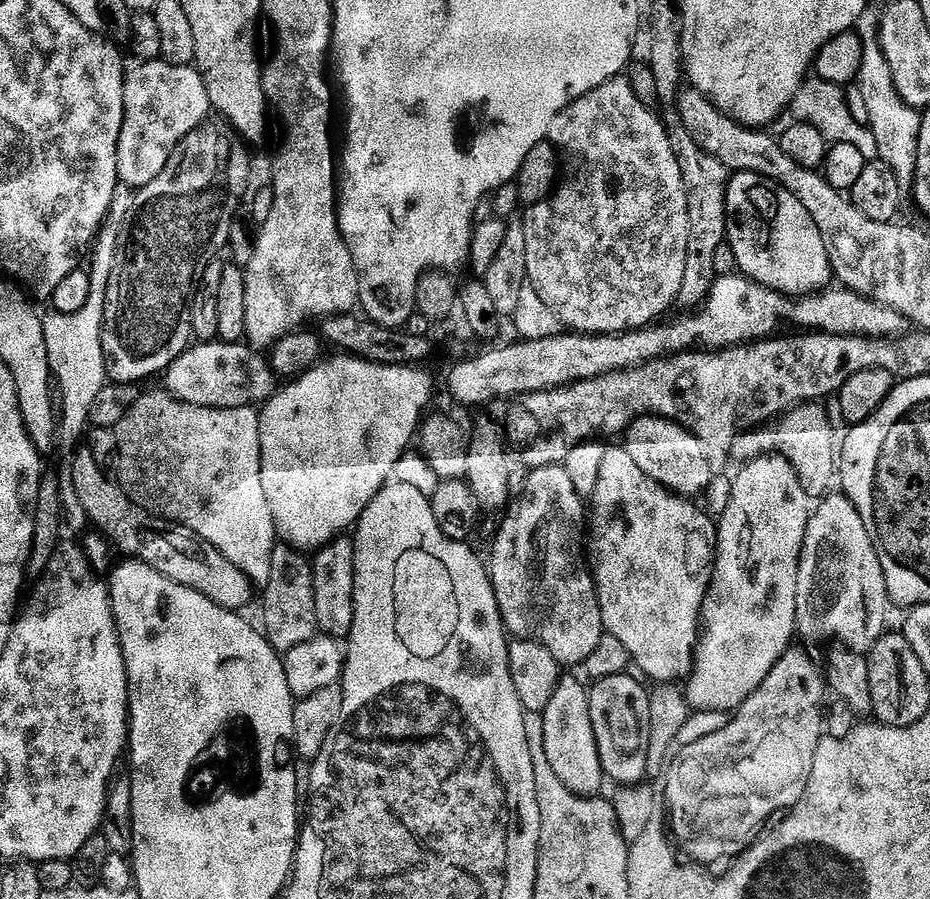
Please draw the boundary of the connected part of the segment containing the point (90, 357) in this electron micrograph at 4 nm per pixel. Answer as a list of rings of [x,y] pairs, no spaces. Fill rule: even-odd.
[[[128,190],[117,191],[112,199],[112,208],[98,232],[98,235],[102,237],[102,242],[94,242],[96,257],[92,260],[92,268],[90,267],[92,285],[89,301],[82,307],[82,310],[68,315],[52,314],[50,318],[47,317],[44,320],[48,371],[54,381],[55,391],[57,393],[62,390],[68,392],[68,402],[72,402],[74,414],[82,414],[82,412],[86,414],[86,408],[95,409],[98,394],[106,386],[106,357],[104,347],[98,346],[100,330],[104,326],[104,294],[108,291],[112,261],[116,259],[116,251],[120,248],[120,240],[114,240],[114,236],[122,235],[122,229],[127,225],[133,207],[133,193]],[[108,220],[114,220],[114,222]]]

